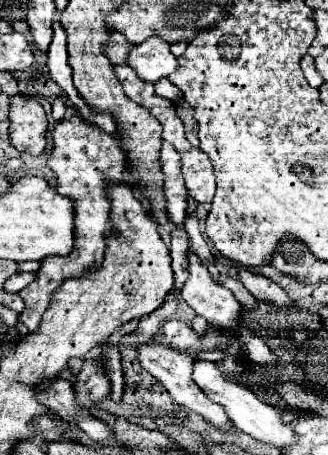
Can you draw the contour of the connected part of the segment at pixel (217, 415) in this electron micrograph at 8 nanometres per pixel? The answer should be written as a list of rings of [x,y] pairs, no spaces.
[[[153,339],[145,345],[139,345],[139,361],[143,365],[143,369],[147,369],[155,379],[159,379],[163,383],[163,387],[169,391],[169,395],[179,403],[185,405],[187,409],[199,413],[207,423],[211,423],[217,431],[225,431],[231,433],[235,431],[233,421],[229,419],[229,415],[225,413],[223,405],[217,405],[215,401],[211,401],[209,397],[205,397],[205,393],[201,389],[197,389],[193,377],[191,377],[191,365],[193,365],[193,357],[187,353],[179,353],[171,347],[167,347],[165,343],[155,343]]]

